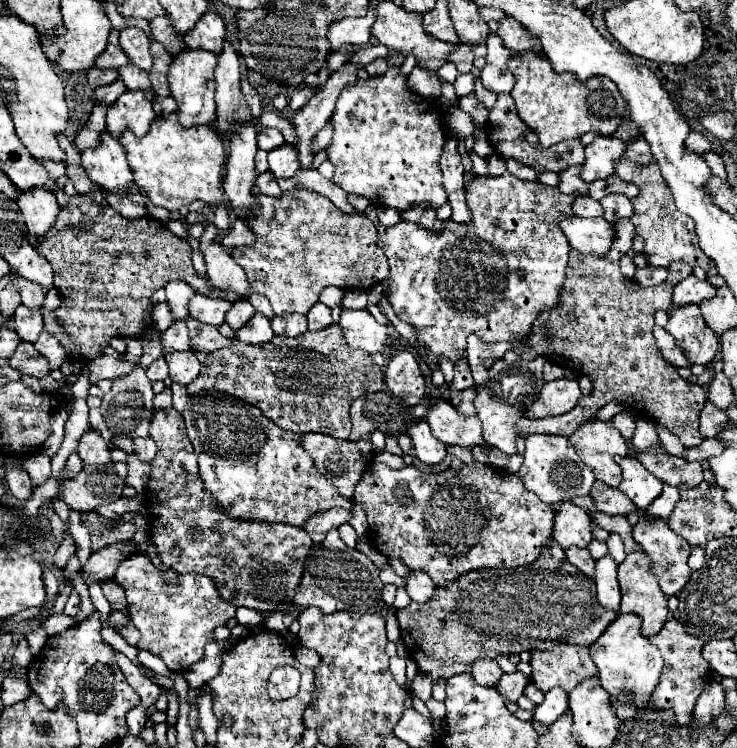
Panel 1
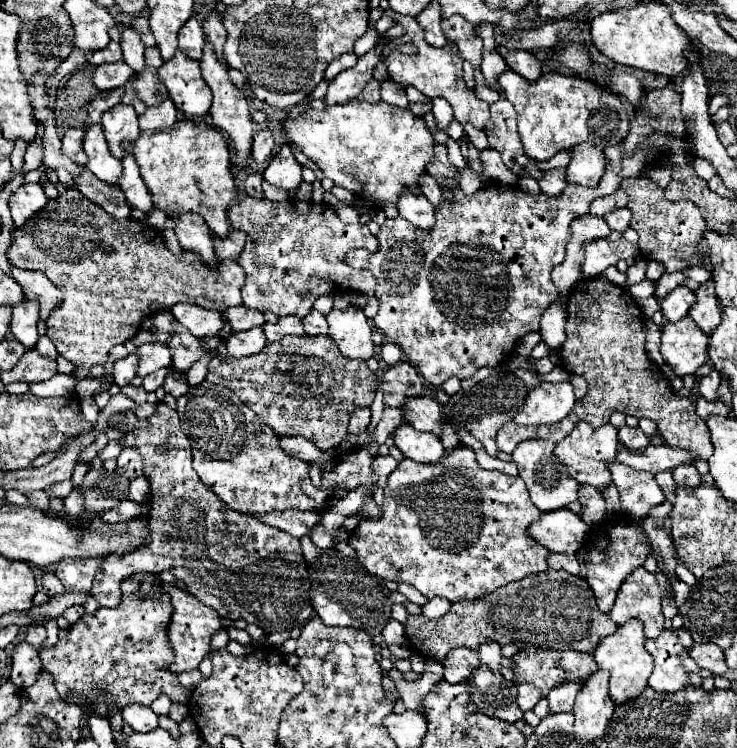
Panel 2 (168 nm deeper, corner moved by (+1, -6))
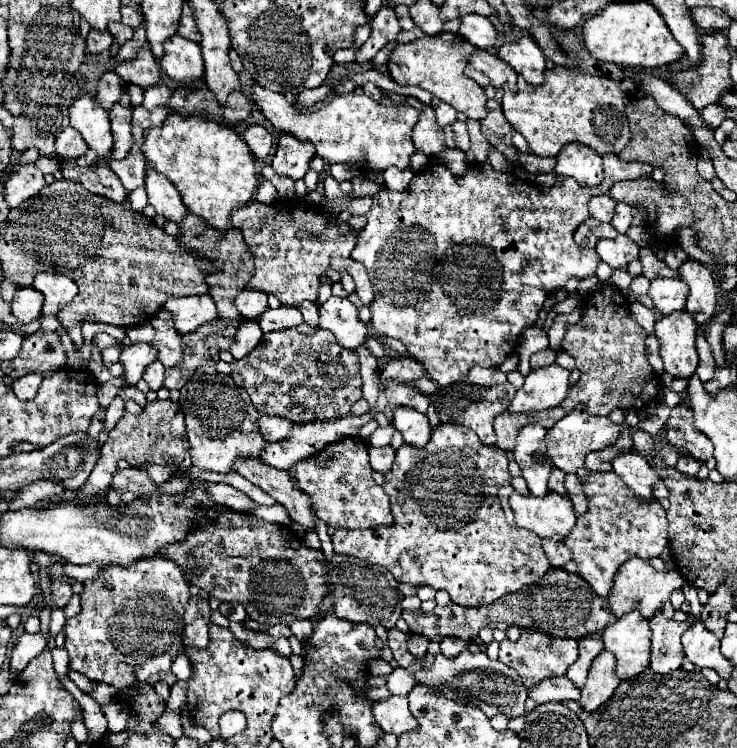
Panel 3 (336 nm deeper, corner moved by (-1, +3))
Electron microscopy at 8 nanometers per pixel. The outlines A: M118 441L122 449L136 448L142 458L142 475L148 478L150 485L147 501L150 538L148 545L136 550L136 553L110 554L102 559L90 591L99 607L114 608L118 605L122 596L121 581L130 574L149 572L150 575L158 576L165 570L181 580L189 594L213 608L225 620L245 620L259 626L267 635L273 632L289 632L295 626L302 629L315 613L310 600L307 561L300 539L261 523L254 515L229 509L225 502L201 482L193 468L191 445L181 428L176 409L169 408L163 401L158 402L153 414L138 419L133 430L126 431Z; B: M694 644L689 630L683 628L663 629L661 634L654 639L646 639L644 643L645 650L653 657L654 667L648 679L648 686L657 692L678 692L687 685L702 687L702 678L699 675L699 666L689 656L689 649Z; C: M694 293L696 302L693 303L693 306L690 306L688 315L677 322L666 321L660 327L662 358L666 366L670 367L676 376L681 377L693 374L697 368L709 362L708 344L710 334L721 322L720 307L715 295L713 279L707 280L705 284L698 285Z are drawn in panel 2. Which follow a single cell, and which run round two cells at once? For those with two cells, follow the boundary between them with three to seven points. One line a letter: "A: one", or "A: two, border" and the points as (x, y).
A: one
B: one
C: two, border (688, 314), (694, 323), (709, 335)

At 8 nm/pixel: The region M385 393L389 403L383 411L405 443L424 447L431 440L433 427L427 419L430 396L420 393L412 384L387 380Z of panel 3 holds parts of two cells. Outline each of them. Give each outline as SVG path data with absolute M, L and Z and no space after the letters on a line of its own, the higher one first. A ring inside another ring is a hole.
M387 380L384 388L389 403L383 413L389 421L393 421L394 411L399 407L411 407L419 413L427 413L430 396L420 393L412 384Z
M411 407L395 409L392 425L401 433L405 443L414 447L424 447L431 440L433 427L424 413Z

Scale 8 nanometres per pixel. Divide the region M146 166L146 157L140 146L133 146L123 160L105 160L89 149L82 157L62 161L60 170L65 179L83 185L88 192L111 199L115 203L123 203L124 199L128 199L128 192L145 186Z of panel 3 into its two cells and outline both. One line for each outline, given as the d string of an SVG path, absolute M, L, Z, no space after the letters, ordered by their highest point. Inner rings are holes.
M133 146L125 159L110 159L108 163L111 171L119 177L126 191L134 191L137 187L145 186L147 164L140 146Z
M92 149L82 157L62 161L61 173L69 181L83 185L84 189L100 197L123 203L128 199L128 191L115 173L111 171L108 160L102 159Z

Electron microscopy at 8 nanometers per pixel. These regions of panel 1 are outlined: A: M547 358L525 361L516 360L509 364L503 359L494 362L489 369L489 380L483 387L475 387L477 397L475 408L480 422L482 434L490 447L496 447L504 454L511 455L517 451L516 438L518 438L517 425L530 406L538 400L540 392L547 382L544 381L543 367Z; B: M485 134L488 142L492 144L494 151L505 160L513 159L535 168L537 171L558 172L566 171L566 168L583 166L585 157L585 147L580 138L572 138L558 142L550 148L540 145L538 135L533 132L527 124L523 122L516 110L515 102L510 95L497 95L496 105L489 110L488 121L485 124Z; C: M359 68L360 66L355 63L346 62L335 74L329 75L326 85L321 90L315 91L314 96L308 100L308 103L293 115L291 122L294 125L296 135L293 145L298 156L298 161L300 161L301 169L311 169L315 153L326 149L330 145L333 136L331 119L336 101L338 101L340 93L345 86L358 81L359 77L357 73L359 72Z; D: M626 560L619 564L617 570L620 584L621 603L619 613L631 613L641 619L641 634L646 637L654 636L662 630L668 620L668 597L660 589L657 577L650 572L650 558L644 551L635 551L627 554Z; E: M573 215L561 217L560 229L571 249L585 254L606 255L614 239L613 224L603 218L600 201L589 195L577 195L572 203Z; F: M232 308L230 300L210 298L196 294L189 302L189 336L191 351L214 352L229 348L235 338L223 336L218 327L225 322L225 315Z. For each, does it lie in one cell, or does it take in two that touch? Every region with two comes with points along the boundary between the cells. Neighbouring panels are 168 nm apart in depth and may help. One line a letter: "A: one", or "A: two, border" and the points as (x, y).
A: one
B: one
C: two, border (330, 121), (315, 134), (311, 142), (311, 150), (314, 153)
D: one
E: two, border (573, 215), (588, 217), (602, 217)
F: two, border (189, 318), (191, 317), (217, 327)

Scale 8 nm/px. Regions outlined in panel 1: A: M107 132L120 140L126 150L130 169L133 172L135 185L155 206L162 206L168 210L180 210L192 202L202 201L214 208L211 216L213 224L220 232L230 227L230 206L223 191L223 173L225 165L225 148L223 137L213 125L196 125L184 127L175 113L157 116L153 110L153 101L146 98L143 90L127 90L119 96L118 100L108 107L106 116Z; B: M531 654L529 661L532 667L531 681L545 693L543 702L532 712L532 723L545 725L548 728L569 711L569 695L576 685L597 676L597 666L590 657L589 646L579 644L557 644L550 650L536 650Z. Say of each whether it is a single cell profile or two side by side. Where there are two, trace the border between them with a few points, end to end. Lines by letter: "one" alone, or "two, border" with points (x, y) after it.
A: two, border (157, 117), (153, 120), (145, 134), (141, 136), (135, 135), (127, 128), (119, 138)
B: two, border (545, 693), (552, 687), (558, 686), (568, 695)

